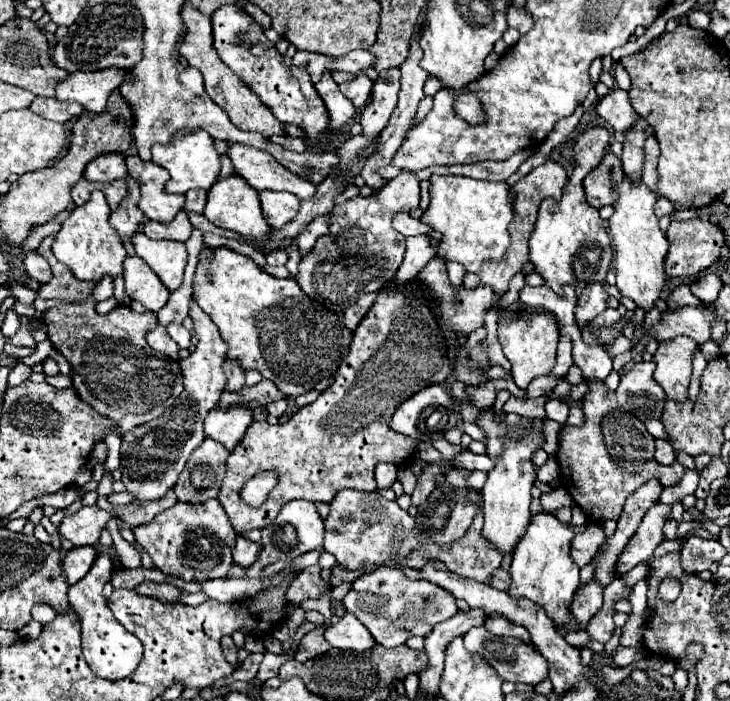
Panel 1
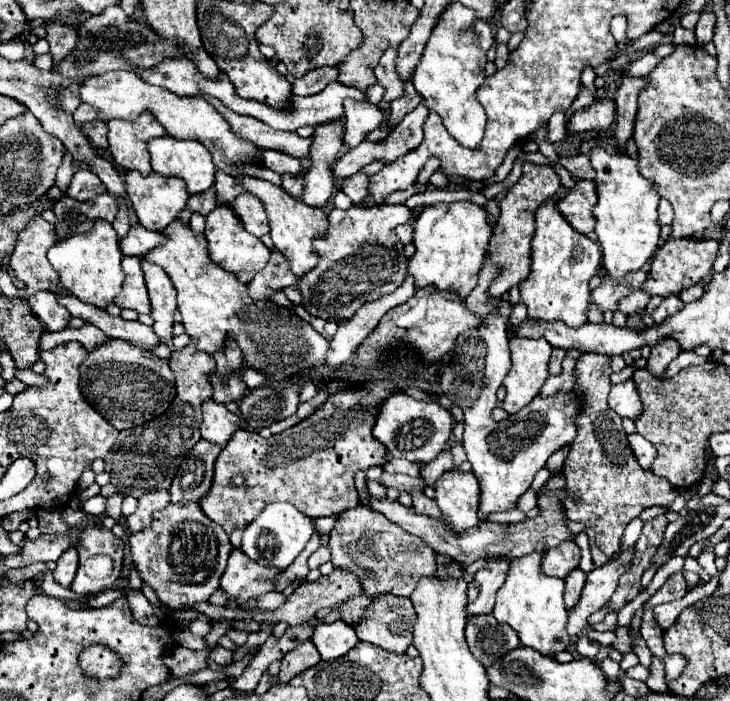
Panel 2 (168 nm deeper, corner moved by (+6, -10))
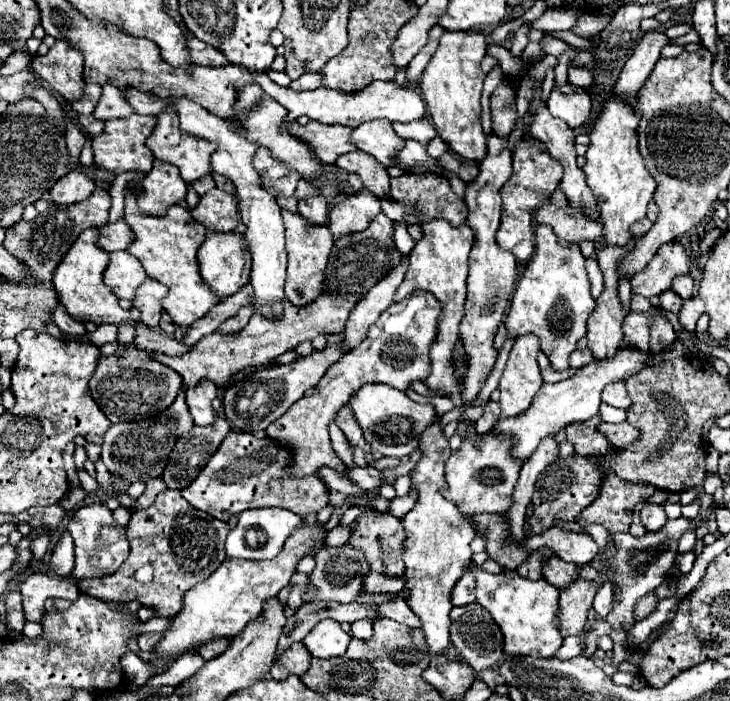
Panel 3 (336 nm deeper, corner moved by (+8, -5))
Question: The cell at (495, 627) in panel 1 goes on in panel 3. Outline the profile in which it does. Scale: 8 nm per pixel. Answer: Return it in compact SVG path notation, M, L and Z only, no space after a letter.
M482 605L452 607L450 621L450 641L474 669L490 669L502 659L500 627Z

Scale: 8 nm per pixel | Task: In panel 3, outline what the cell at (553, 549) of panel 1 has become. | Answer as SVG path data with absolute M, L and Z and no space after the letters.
M474 563L466 571L476 577L476 603L492 615L504 635L504 657L554 657L562 645L562 635L556 629L558 589L554 585L548 585L544 579L528 581L516 571L492 575L476 569Z

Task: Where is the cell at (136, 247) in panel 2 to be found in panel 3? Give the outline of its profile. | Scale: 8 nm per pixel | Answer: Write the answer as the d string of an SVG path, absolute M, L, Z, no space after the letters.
M122 219L116 223L106 223L104 227L98 229L98 233L100 235L98 235L96 245L106 253L126 249L126 245L132 243L132 231L128 229L128 225Z

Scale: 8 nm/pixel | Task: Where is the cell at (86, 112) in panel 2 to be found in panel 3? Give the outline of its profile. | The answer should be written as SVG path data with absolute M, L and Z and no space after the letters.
M104 85L102 97L94 109L94 117L106 121L106 119L114 119L114 117L130 117L132 113L134 113L134 109L126 101L124 93L120 89L116 89L114 85Z

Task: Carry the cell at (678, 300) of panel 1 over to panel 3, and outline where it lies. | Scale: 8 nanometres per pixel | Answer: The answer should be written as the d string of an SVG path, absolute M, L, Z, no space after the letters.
M668 289L668 291L664 291L664 293L660 295L660 307L662 307L664 311L678 313L680 307L682 307L682 297L678 297L672 289Z

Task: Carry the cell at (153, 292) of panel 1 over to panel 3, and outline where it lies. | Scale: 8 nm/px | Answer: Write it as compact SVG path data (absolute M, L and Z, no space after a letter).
M116 251L110 255L110 261L104 271L104 283L112 289L118 299L128 299L142 285L146 273L140 261L128 251Z

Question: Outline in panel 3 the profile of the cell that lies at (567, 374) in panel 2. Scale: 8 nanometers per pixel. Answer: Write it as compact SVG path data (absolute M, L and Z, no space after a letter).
M576 349L576 351L570 355L570 367L578 369L578 367L586 365L588 361L592 361L592 359L594 359L594 355L592 355L590 349Z

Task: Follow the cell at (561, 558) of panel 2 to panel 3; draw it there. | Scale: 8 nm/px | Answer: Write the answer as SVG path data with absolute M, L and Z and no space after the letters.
M538 549L536 553L532 553L532 557L528 557L528 561L524 561L520 567L516 567L516 573L520 573L520 575L526 577L526 579L532 579L532 581L540 579L540 577L542 577L542 573L540 573L540 569L542 569L542 559L544 559L546 555L548 555L546 549Z

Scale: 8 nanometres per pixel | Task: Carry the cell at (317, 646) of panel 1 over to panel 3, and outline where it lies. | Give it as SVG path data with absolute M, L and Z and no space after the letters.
M292 643L278 659L276 659L276 665L272 665L272 673L270 677L272 679L286 679L288 675L304 675L310 667L310 659L308 657L308 651L304 649L302 643Z

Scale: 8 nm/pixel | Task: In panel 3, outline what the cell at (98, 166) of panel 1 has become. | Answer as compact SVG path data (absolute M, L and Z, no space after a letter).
M70 171L56 181L56 185L50 189L50 195L56 205L72 205L88 199L94 189L96 185L82 171Z

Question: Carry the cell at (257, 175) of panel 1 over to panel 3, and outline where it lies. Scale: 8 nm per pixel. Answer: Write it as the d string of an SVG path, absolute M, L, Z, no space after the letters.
M282 211L284 227L286 227L286 249L288 249L288 281L286 281L286 299L292 305L304 307L316 297L324 293L324 281L326 281L326 265L332 251L332 233L326 229L326 225L320 225L320 229L308 227L308 223L298 217L298 213Z

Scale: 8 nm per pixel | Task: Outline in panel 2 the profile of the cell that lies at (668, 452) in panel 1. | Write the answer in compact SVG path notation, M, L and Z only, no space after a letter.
M630 434L628 436L628 442L634 450L634 456L638 458L638 464L644 468L644 470L650 470L654 458L656 458L656 448L652 442L648 442L646 438L642 438L640 434Z

